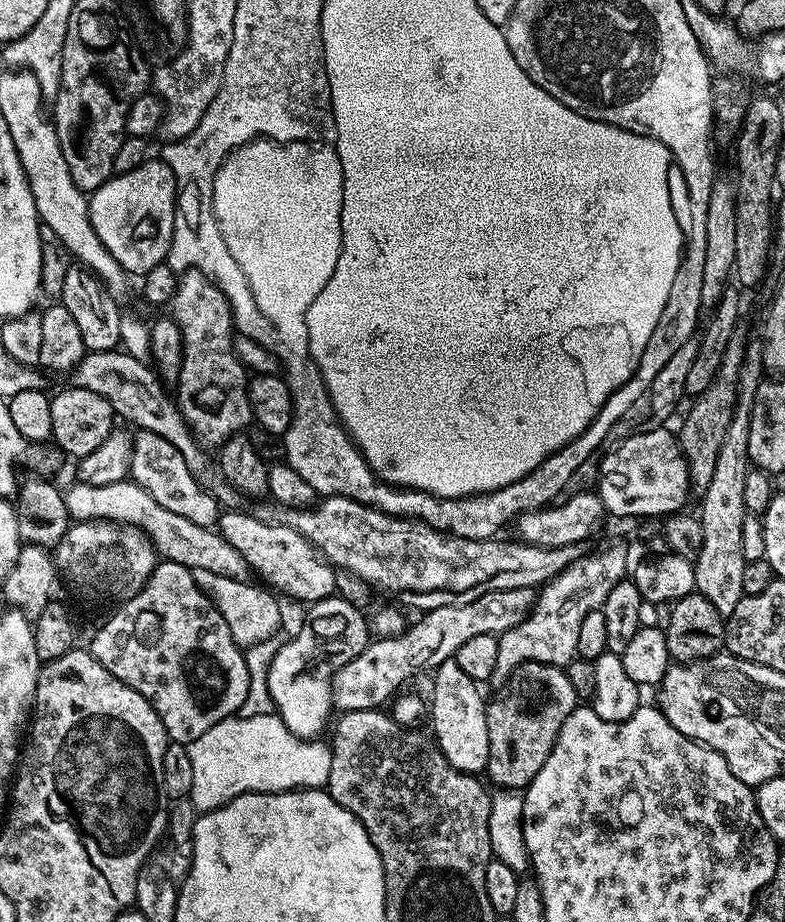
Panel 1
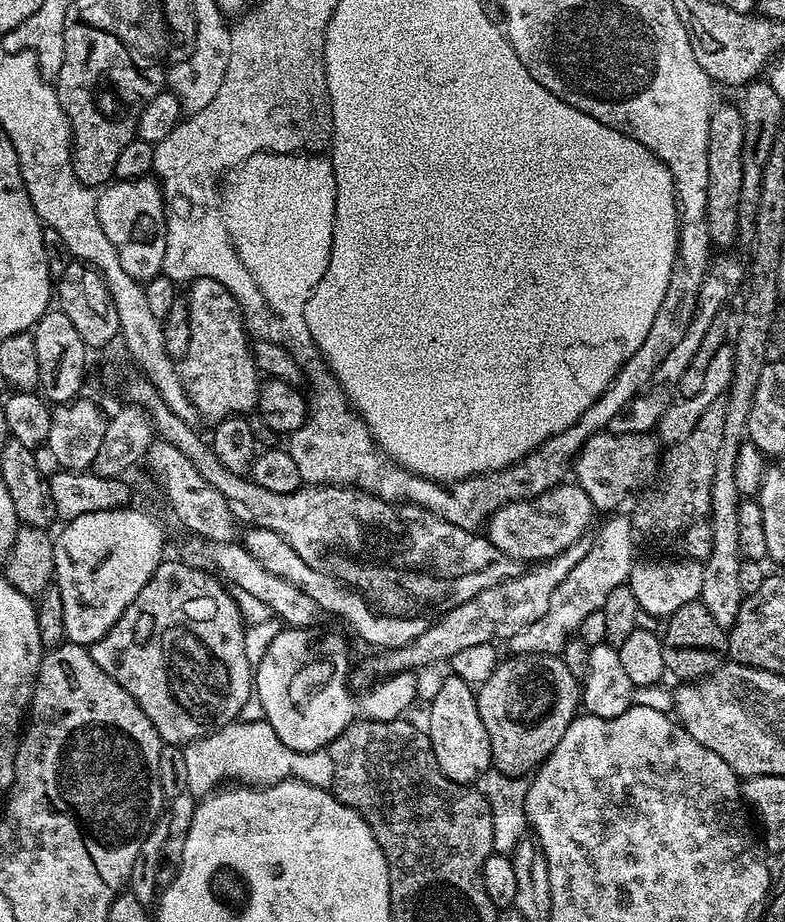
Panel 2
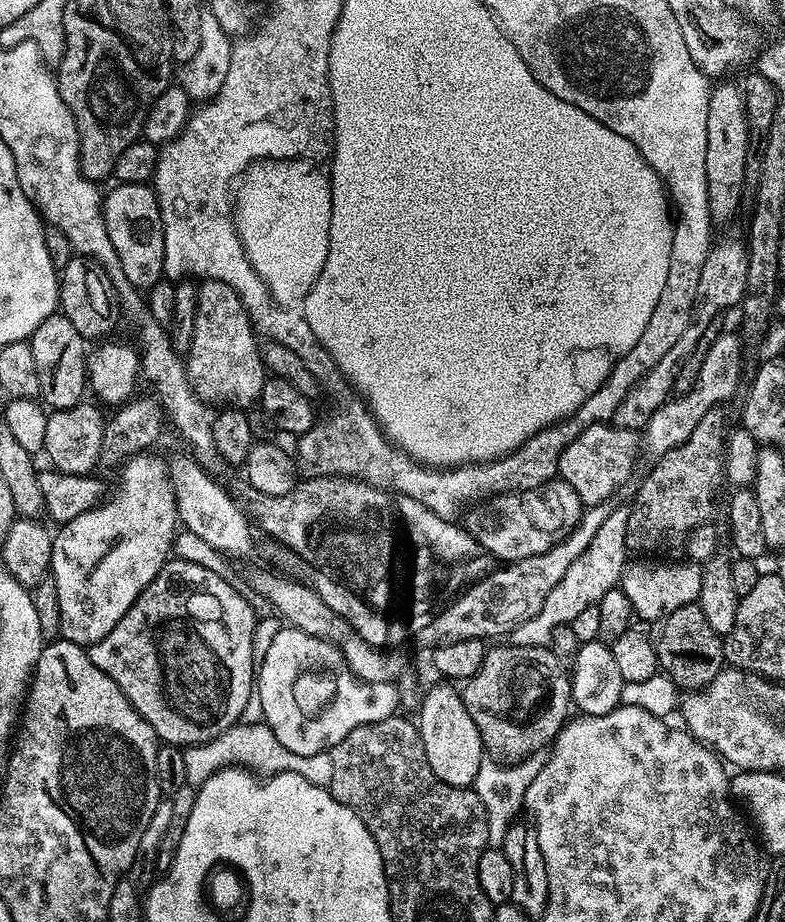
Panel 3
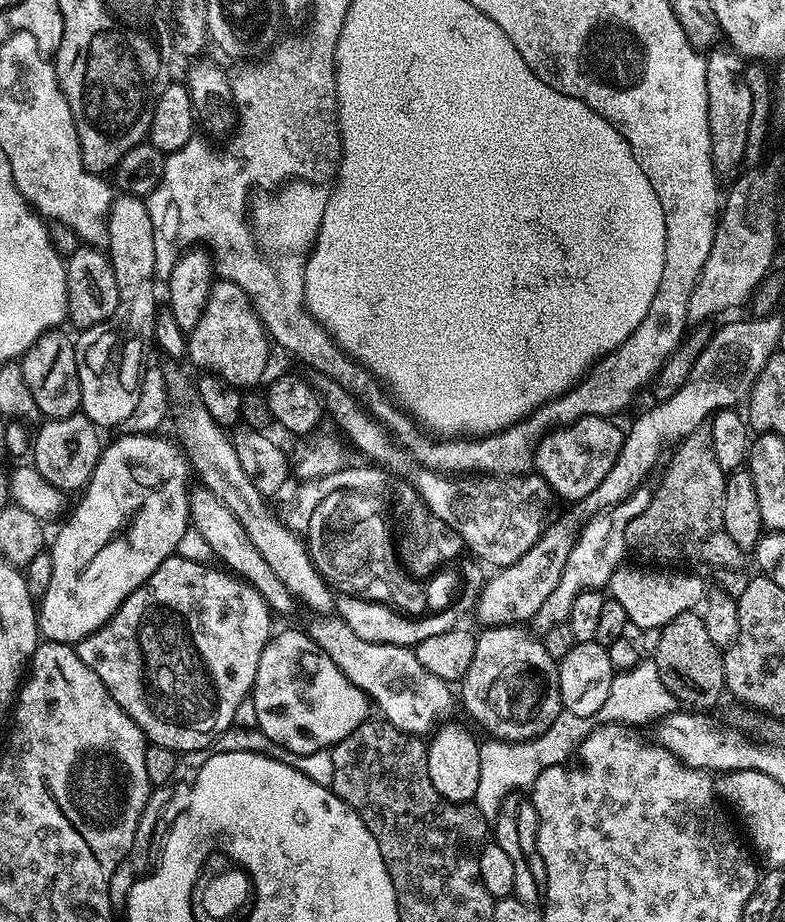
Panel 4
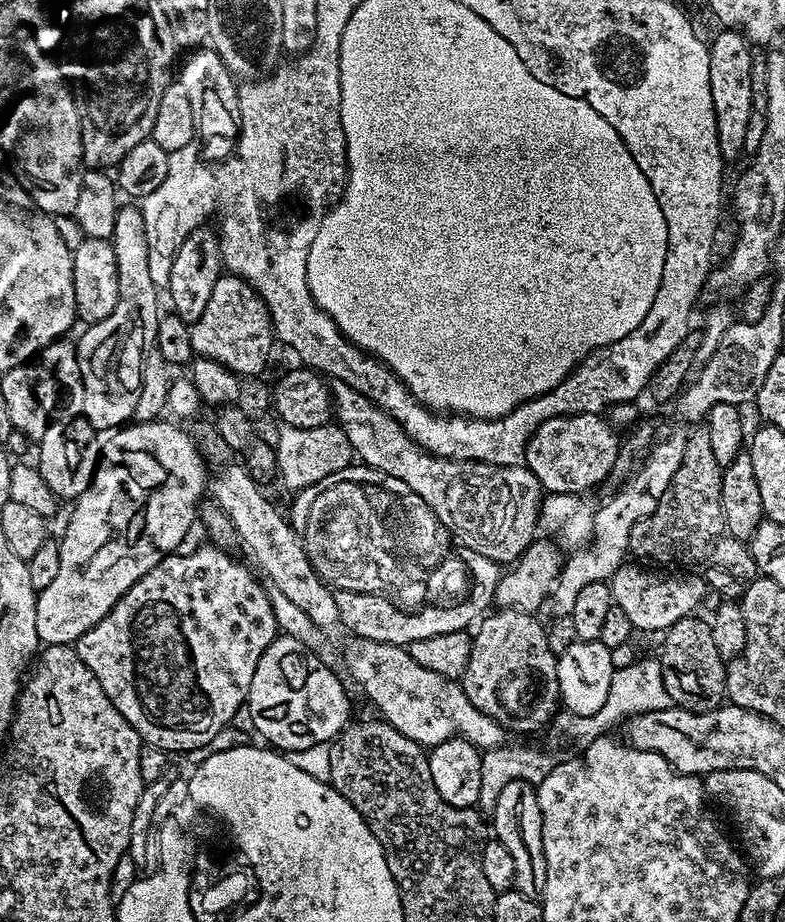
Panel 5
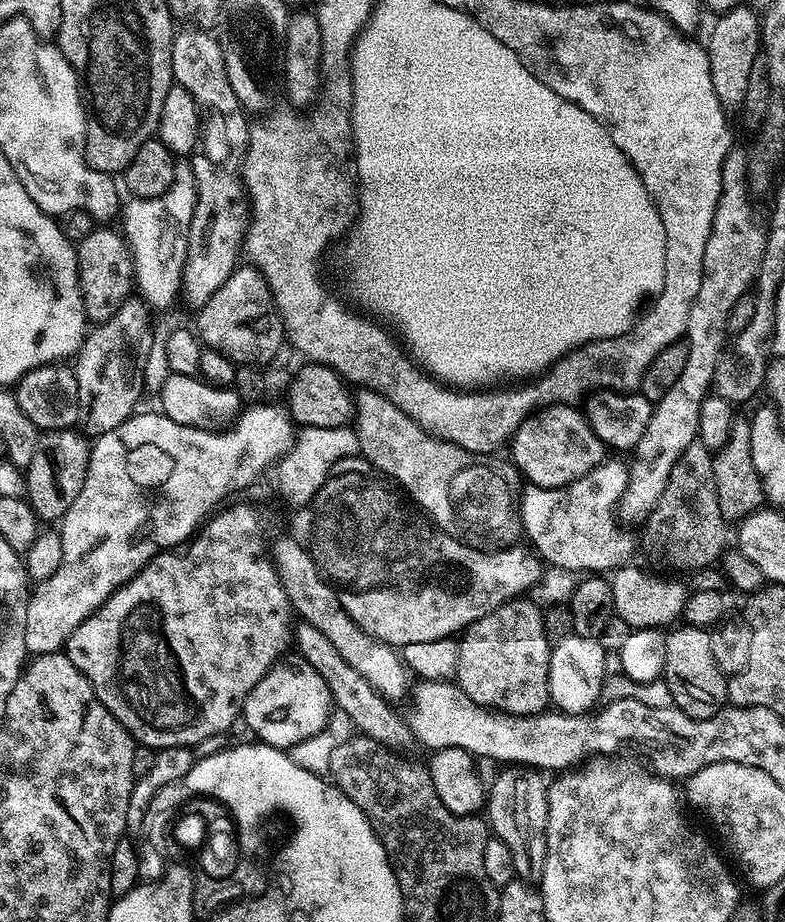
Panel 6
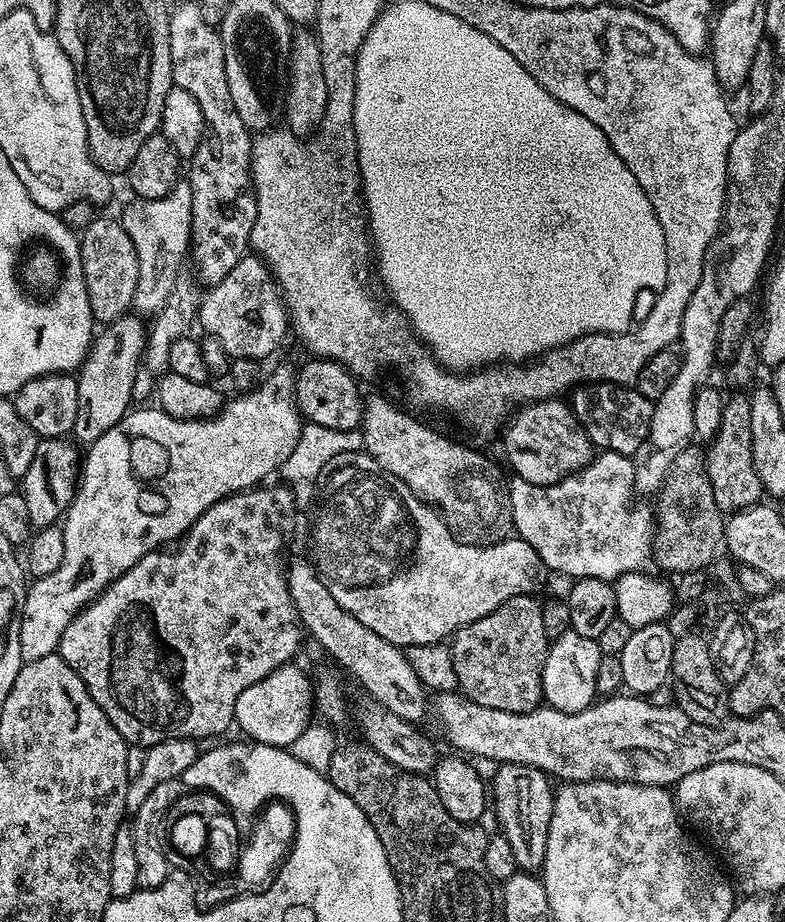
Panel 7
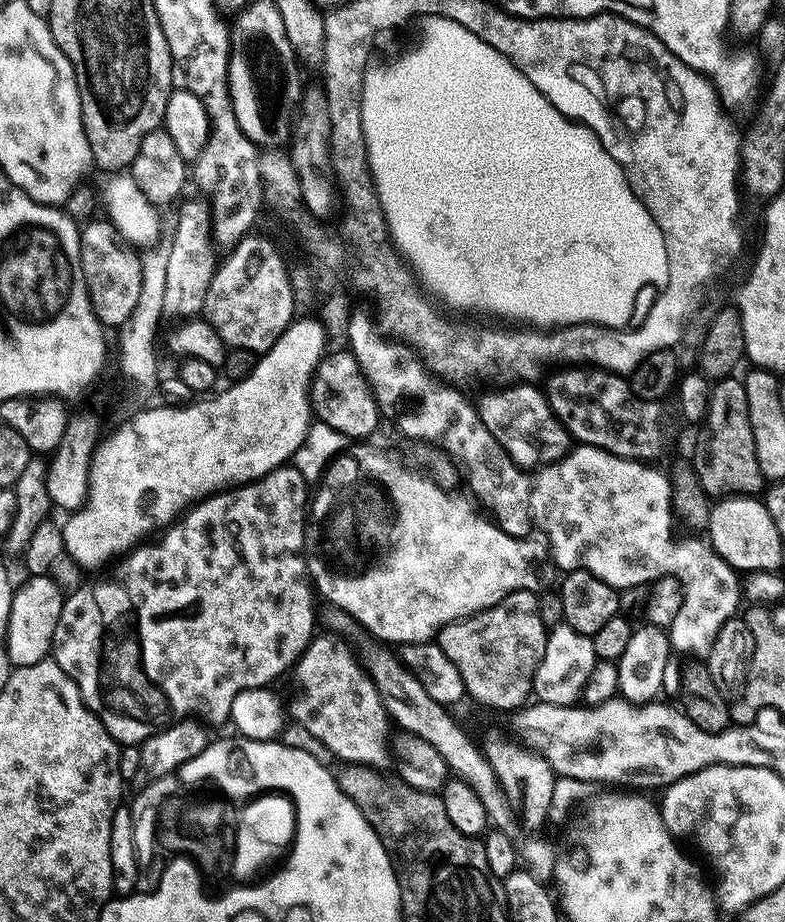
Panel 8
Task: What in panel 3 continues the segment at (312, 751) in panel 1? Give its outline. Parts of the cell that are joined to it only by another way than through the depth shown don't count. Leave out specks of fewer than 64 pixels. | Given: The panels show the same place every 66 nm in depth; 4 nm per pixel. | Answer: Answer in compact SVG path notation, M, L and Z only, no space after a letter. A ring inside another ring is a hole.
M237 722L231 728L226 729L222 735L207 740L204 744L185 747L183 753L186 758L186 778L188 783L193 786L205 784L213 774L219 772L221 768L229 766L241 766L257 774L293 772L306 778L306 782L321 786L328 785L330 774L334 774L334 762L327 751L310 754L309 757L291 753L278 742L272 729L264 722L254 725Z

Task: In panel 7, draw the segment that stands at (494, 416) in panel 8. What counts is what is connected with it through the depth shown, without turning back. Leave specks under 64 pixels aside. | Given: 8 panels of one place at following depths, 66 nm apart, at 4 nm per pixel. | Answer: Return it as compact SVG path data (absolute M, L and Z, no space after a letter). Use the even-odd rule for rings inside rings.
M549 398L537 400L533 403L523 405L520 412L512 420L512 425L504 432L504 452L508 455L508 464L520 475L519 479L526 484L553 484L558 482L563 476L568 476L572 472L577 472L579 468L584 468L594 455L594 445L592 439L586 434L586 430L578 422L571 407L567 403L563 404L563 399Z

